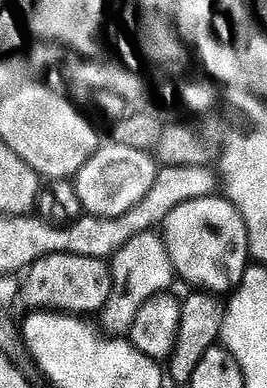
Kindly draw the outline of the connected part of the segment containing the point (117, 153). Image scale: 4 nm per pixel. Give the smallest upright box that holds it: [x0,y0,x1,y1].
[75,143,159,217]

